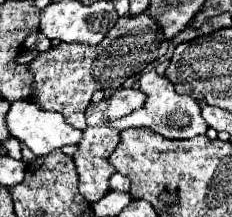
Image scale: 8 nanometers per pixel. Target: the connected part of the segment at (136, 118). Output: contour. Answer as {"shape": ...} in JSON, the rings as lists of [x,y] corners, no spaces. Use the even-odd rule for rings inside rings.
{"shape":[[[148,71],[138,79],[138,87],[148,95],[146,105],[136,113],[130,113],[130,115],[116,119],[116,121],[110,121],[108,127],[118,129],[118,131],[128,129],[128,127],[148,127],[148,129],[160,133],[166,139],[192,139],[192,137],[204,135],[208,131],[208,125],[206,125],[206,121],[202,117],[202,109],[200,109],[198,101],[188,97],[188,95],[176,93],[172,81],[168,81],[166,77],[158,75],[156,71]]]}

